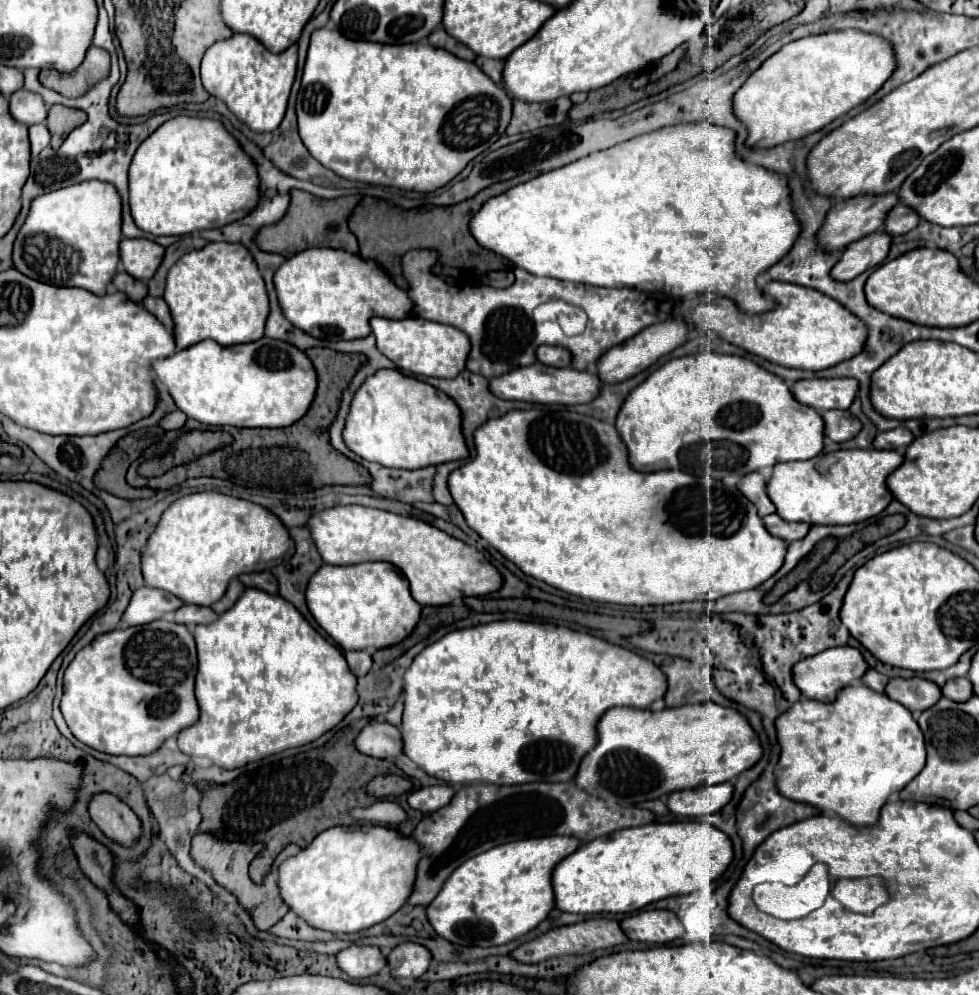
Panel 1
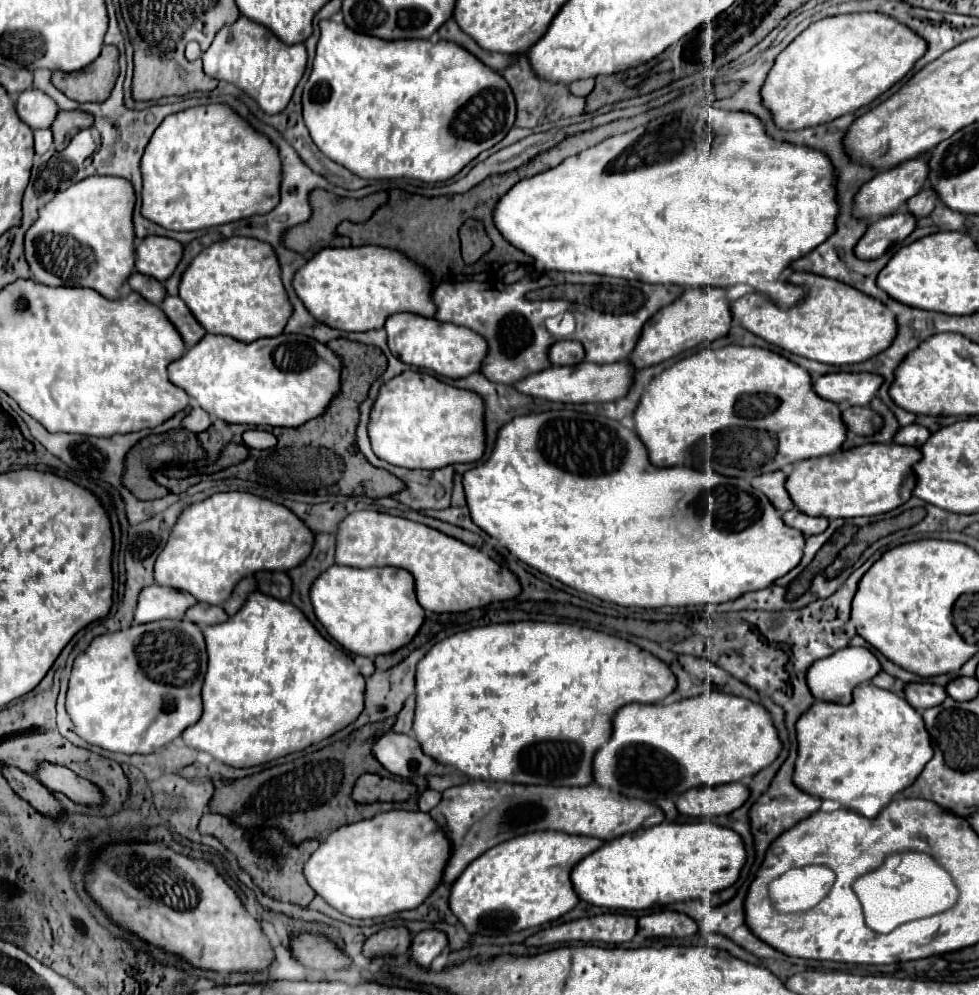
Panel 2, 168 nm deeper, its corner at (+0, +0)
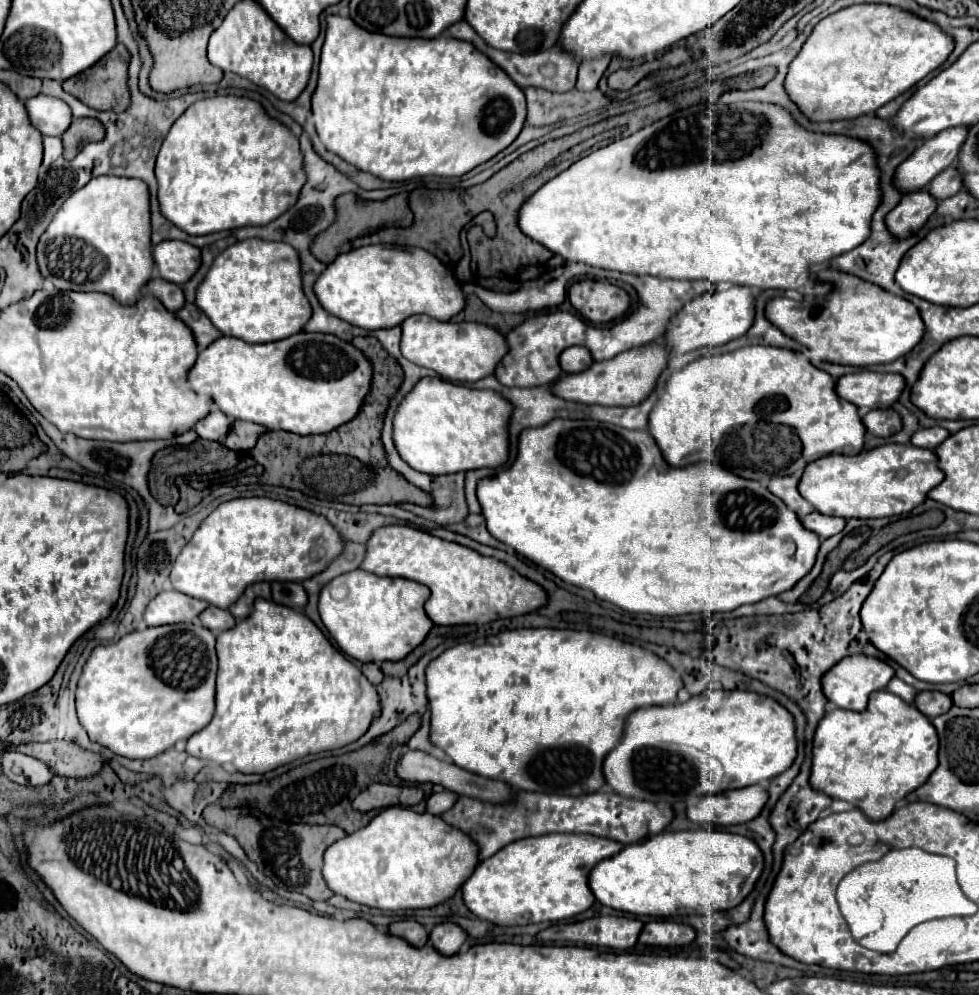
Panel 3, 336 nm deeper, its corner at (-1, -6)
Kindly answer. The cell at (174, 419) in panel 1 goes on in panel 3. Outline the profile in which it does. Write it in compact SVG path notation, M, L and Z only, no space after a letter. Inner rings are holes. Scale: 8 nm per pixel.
M214 409L208 417L204 417L202 421L198 421L194 429L196 429L198 437L202 437L202 439L222 441L228 435L230 419L220 409Z

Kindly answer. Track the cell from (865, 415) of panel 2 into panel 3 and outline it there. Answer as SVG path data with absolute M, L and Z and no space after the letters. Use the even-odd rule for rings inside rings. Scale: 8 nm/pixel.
M874 409L862 417L866 429L878 437L890 437L902 429L902 417L894 409Z

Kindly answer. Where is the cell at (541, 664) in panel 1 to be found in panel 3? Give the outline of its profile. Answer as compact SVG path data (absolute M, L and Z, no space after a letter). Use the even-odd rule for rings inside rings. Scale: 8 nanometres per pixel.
M516 629L516 631L502 631L494 641L486 645L474 643L460 643L456 647L446 649L440 657L436 657L426 669L426 685L428 685L428 701L430 701L430 741L440 747L458 767L490 777L500 779L516 789L522 791L536 791L536 793L554 793L554 795L586 795L590 791L598 791L604 787L606 779L602 775L602 763L606 755L620 743L624 735L626 717L650 705L670 705L676 701L676 693L682 689L680 675L656 653L646 651L638 645L620 641L616 637L592 633L592 631L574 631L574 629Z

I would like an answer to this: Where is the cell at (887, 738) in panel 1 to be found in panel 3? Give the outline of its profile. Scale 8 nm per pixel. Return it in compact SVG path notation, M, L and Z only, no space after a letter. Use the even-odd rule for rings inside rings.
M878 691L870 695L866 711L856 713L846 709L832 709L818 723L814 735L810 783L814 789L826 791L826 795L830 795L832 799L850 801L870 819L880 821L894 811L900 799L926 783L926 779L938 765L938 747L938 733L926 715L922 715L914 705L908 705L898 695L890 691Z

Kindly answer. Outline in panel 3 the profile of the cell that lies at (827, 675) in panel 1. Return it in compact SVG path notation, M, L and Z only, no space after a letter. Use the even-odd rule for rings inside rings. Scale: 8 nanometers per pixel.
M850 655L822 677L822 687L824 687L824 695L832 705L840 709L850 709L850 711L864 711L868 705L870 693L884 689L892 677L894 677L894 669L888 663L876 657Z

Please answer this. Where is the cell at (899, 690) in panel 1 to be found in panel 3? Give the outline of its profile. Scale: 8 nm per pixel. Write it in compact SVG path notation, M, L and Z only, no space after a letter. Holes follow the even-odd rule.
M922 691L922 693L918 693L914 705L928 719L934 719L934 717L946 713L952 707L952 697L946 695L946 693L940 693L940 691Z

